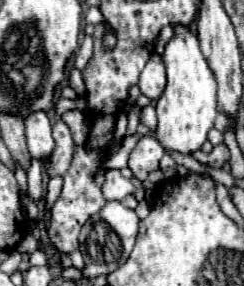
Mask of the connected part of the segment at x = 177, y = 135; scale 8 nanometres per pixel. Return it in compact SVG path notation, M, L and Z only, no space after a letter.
M183 25L175 27L175 37L167 43L163 53L165 69L167 69L167 87L157 101L157 131L155 137L165 151L177 151L183 155L191 155L201 149L207 141L207 133L213 127L217 115L217 91L215 79L203 53L199 49L197 35Z

